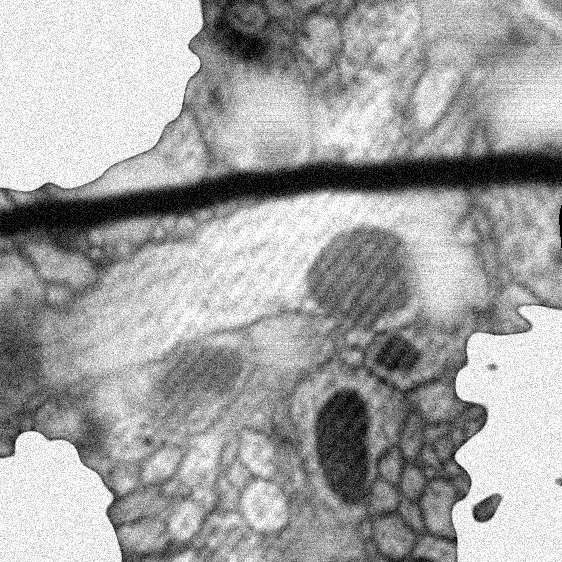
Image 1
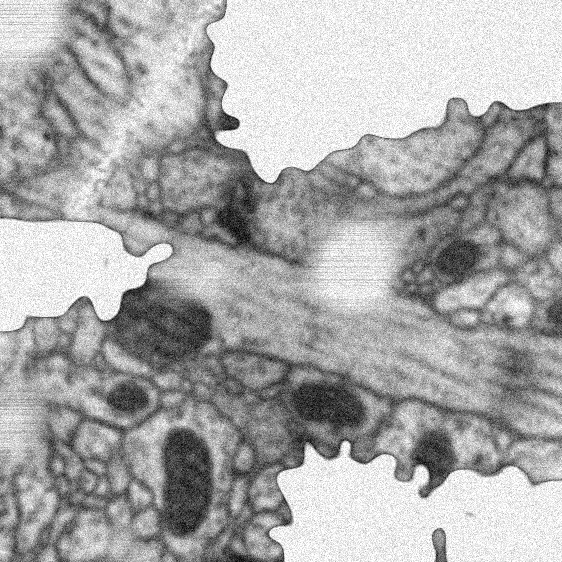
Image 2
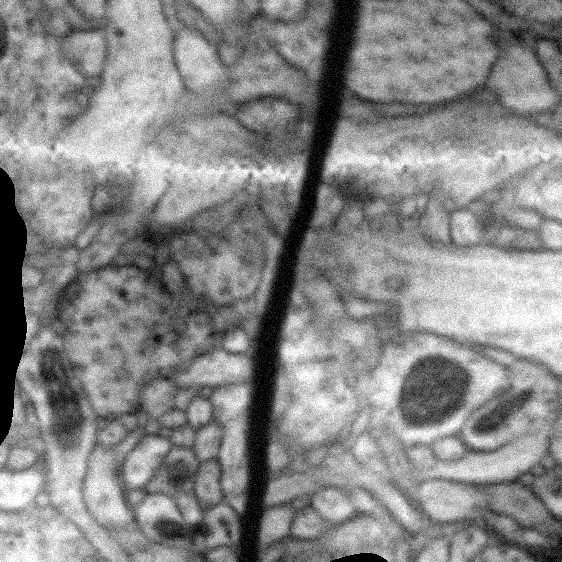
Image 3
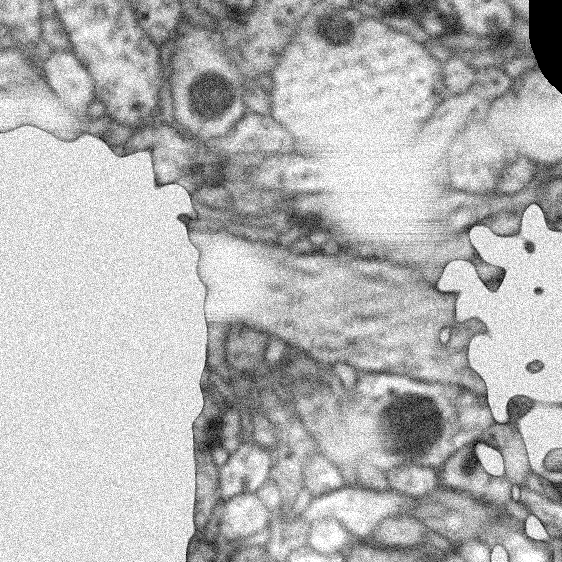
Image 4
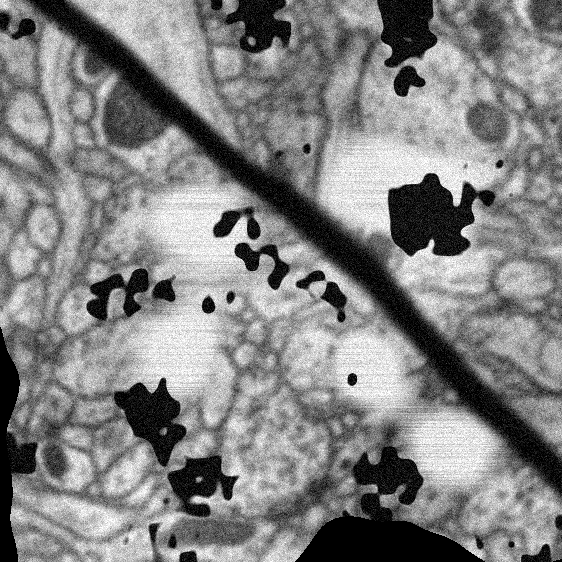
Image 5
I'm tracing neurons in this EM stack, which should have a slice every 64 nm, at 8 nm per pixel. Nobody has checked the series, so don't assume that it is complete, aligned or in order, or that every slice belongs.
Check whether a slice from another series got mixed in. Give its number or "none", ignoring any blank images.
none

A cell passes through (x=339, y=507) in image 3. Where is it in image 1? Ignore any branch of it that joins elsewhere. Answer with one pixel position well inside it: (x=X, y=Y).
(x=186, y=519)

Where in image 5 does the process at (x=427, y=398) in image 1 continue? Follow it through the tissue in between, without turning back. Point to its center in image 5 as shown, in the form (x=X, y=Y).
(x=217, y=383)

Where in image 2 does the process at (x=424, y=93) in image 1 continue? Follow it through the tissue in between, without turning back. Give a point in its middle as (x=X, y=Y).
(x=100, y=62)

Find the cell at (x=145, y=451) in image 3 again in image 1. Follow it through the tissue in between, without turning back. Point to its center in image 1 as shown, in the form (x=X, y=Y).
(x=446, y=513)

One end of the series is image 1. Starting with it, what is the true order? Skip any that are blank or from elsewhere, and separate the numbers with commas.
1, 2, 4, 5, 3

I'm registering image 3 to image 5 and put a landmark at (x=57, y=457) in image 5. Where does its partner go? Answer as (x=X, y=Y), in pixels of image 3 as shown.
(x=171, y=526)

